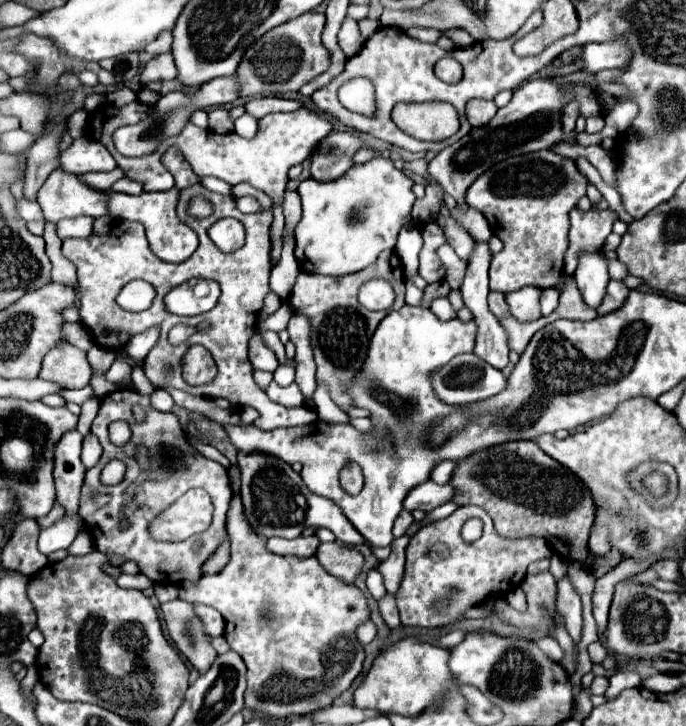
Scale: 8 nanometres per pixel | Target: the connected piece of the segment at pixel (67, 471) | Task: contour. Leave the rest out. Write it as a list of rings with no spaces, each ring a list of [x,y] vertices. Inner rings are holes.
[[[78,431],[66,433],[56,445],[54,457],[54,481],[58,503],[66,509],[66,515],[76,515],[80,509],[80,487],[84,481],[84,467],[80,463],[80,449],[84,437]]]

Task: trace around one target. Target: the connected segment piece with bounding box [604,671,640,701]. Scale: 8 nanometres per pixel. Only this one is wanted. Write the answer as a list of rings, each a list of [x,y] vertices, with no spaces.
[[[618,671],[618,673],[614,673],[614,675],[610,677],[610,685],[608,685],[604,697],[606,697],[606,701],[612,701],[612,699],[618,697],[624,689],[632,689],[632,687],[634,687],[634,689],[640,687],[640,677],[638,677],[638,673],[634,673],[634,671]]]

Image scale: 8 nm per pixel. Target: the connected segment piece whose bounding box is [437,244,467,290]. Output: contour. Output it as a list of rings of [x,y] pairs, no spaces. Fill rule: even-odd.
[[[448,244],[442,245],[437,253],[446,270],[446,280],[450,287],[453,290],[459,289],[465,275],[467,263],[462,261]]]

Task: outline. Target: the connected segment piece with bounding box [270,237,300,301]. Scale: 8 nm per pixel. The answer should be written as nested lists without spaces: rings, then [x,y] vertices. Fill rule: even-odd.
[[[290,237],[286,243],[284,243],[284,249],[282,249],[282,257],[278,261],[278,265],[272,269],[272,275],[270,275],[270,289],[282,299],[286,301],[292,293],[292,287],[294,287],[294,281],[298,277],[300,269],[298,269],[298,261],[294,257],[294,237]]]

